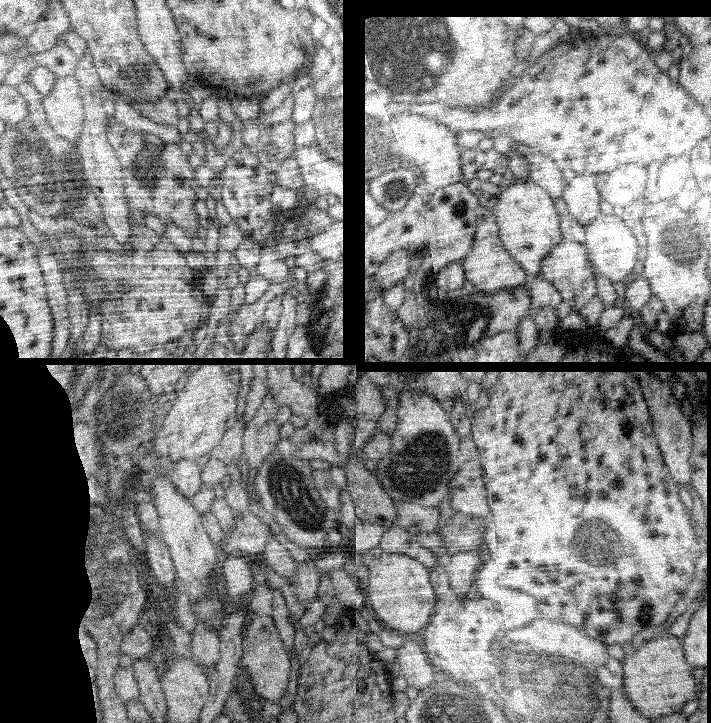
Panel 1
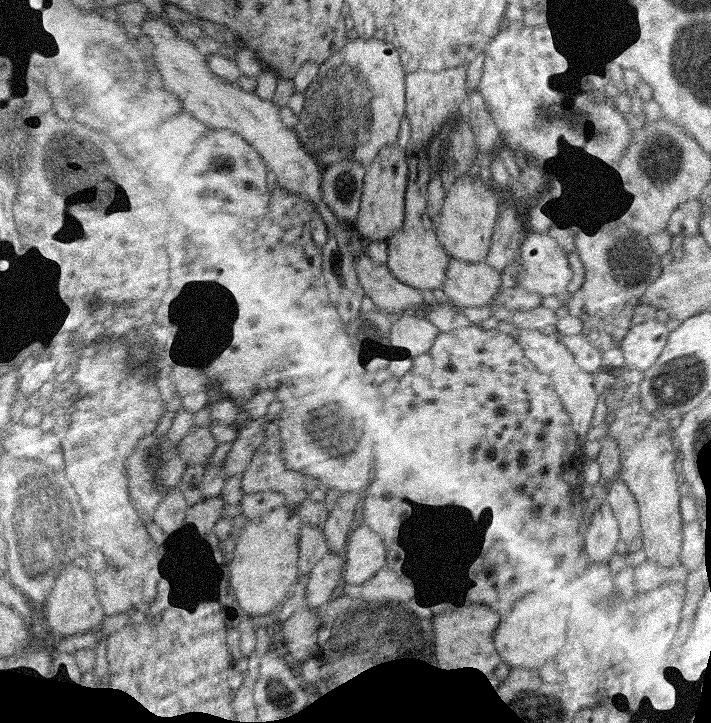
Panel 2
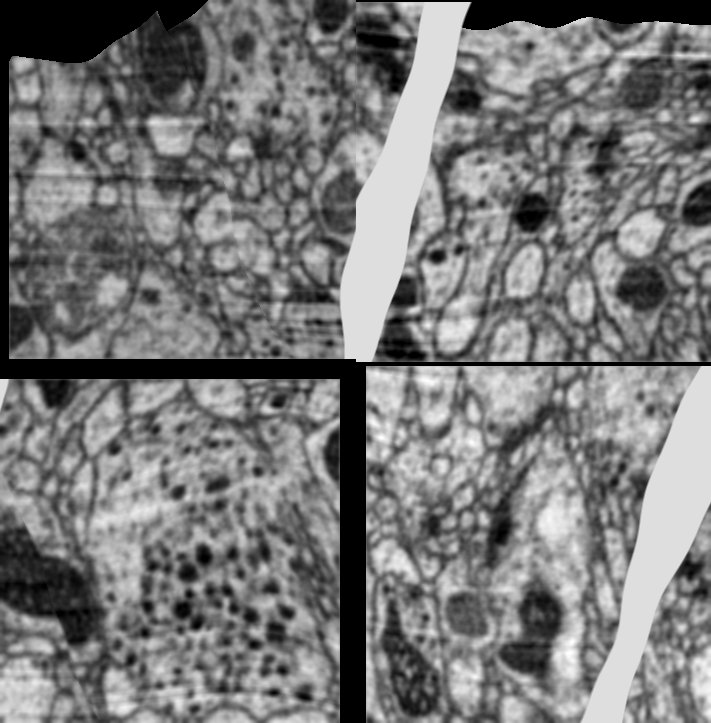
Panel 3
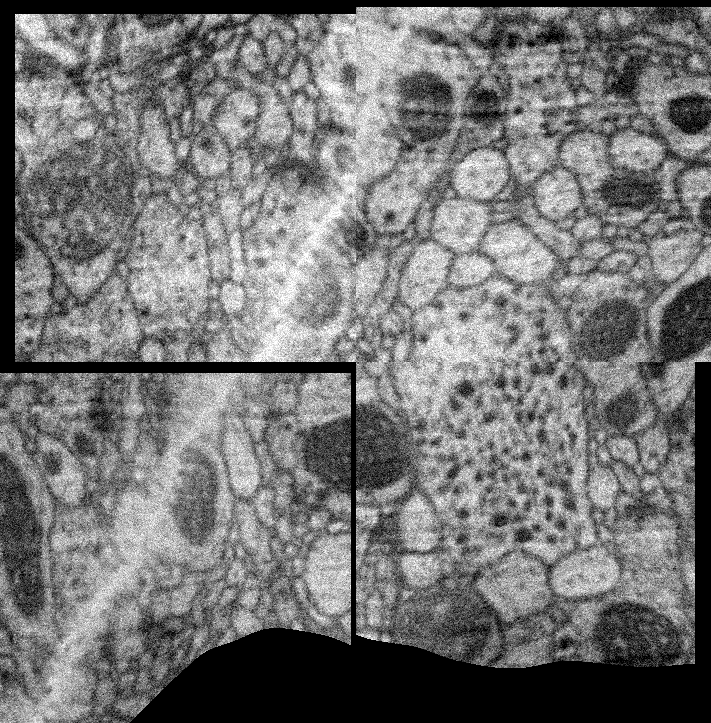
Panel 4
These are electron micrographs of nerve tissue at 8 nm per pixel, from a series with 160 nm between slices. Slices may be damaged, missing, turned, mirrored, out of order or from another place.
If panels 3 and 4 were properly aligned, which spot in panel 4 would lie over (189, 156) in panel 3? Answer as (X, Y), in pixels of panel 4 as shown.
(190, 65)

